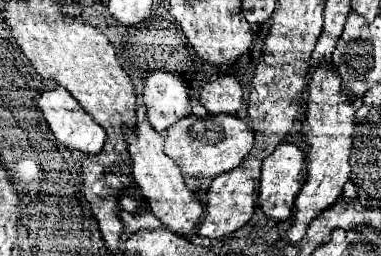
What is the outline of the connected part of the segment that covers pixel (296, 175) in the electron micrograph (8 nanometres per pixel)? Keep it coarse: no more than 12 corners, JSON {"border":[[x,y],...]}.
{"border":[[279,144],[265,158],[257,204],[291,218],[305,180],[305,154]]}

